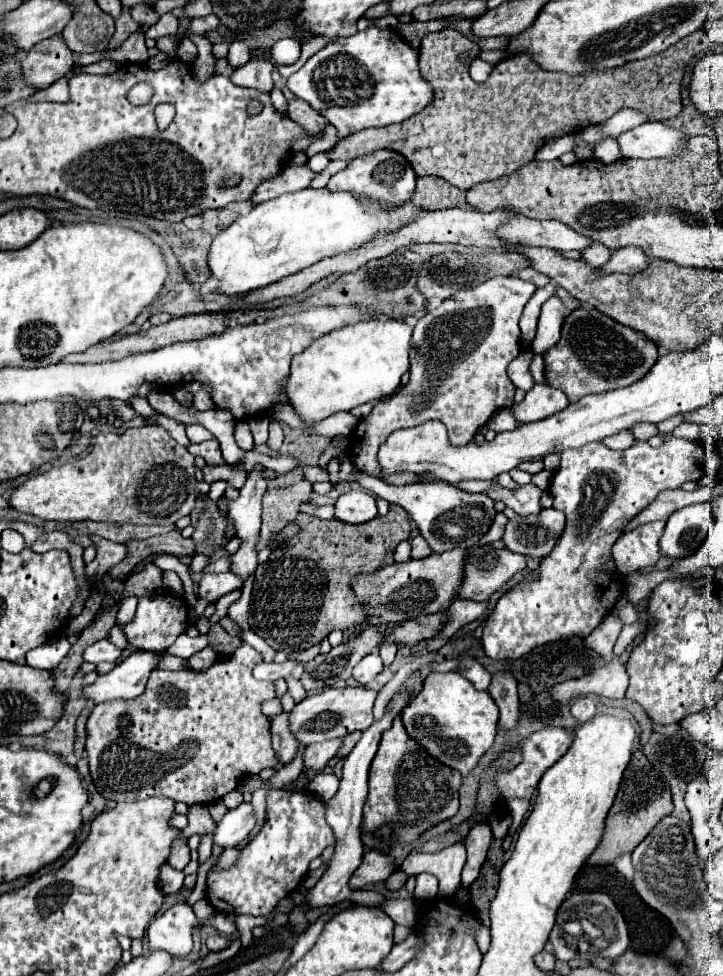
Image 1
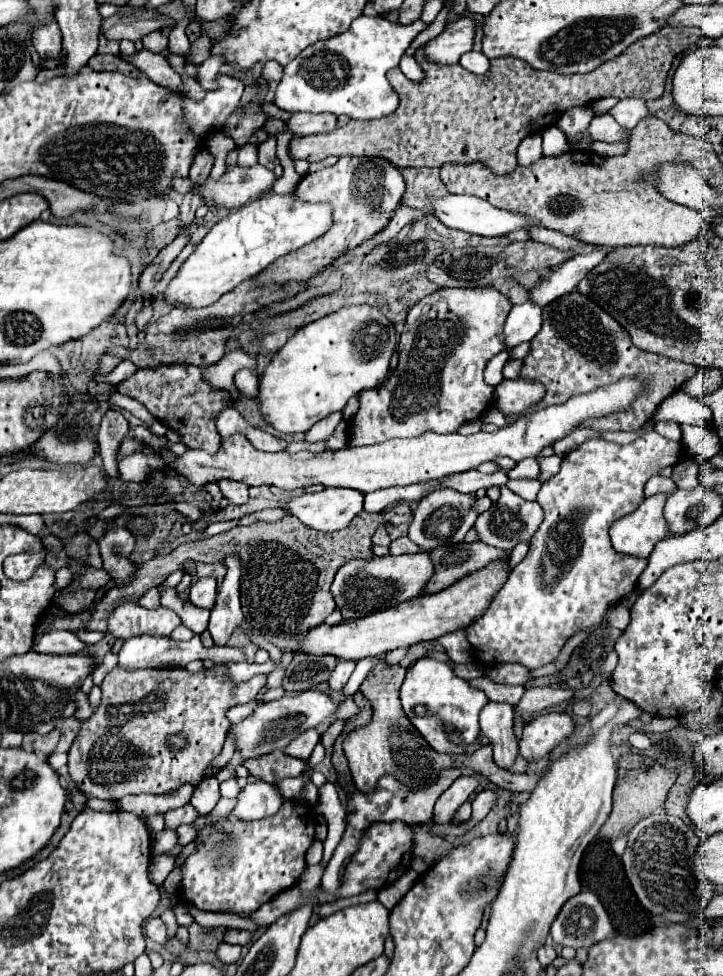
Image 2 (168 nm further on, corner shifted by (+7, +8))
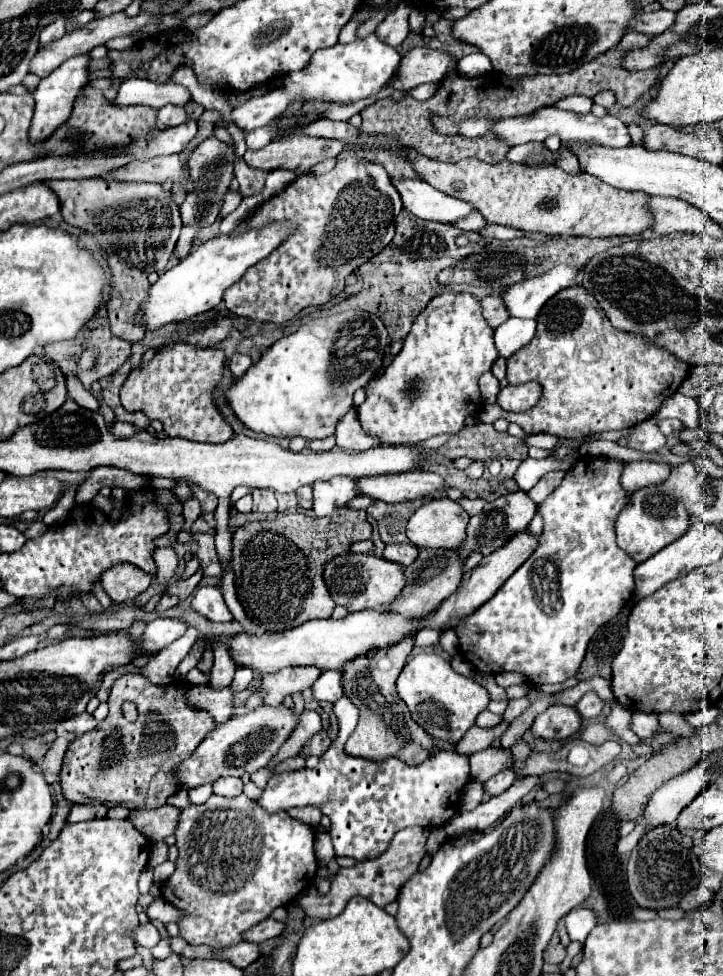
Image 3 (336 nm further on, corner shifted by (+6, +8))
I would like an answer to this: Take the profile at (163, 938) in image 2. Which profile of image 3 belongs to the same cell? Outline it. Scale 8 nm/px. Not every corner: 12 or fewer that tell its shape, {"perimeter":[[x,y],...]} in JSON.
{"perimeter":[[140,924],[130,938],[144,948],[154,948],[160,934],[152,924]]}

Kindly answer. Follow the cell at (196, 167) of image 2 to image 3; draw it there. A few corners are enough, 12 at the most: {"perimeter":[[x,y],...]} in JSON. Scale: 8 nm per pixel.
{"perimeter":[[210,136],[190,154],[192,196],[174,250],[190,254],[194,232],[220,216],[234,178],[234,148]]}

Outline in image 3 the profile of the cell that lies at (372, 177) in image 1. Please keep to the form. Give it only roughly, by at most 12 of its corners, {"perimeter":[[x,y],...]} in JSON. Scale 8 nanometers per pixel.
{"perimeter":[[350,156],[246,218],[296,230],[224,292],[284,324],[390,244],[402,200]]}

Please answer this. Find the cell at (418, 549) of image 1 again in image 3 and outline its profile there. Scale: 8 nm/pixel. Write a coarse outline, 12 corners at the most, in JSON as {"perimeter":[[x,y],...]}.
{"perimeter":[[390,544],[384,560],[400,566],[412,564],[418,548],[412,544]]}

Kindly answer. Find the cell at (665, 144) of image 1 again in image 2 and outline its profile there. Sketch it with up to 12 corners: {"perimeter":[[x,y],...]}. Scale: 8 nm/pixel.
{"perimeter":[[611,114],[595,116],[589,124],[593,140],[625,142],[627,128]]}

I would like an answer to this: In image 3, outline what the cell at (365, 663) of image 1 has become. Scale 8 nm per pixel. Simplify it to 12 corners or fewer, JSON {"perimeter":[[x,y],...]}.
{"perimeter":[[326,670],[312,684],[312,698],[334,704],[344,696],[342,672]]}

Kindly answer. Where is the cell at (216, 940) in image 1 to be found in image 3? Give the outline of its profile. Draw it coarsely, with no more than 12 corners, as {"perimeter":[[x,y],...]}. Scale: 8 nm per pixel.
{"perimeter":[[266,918],[244,934],[248,942],[278,938],[286,924]]}

